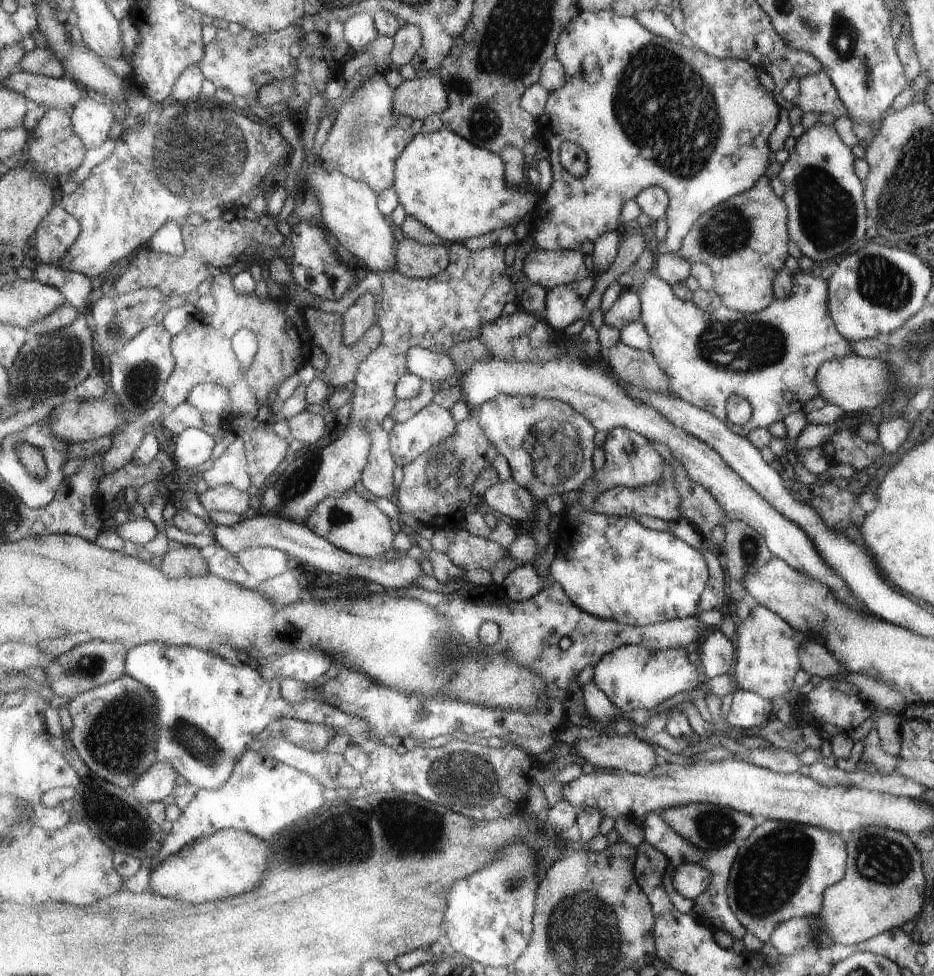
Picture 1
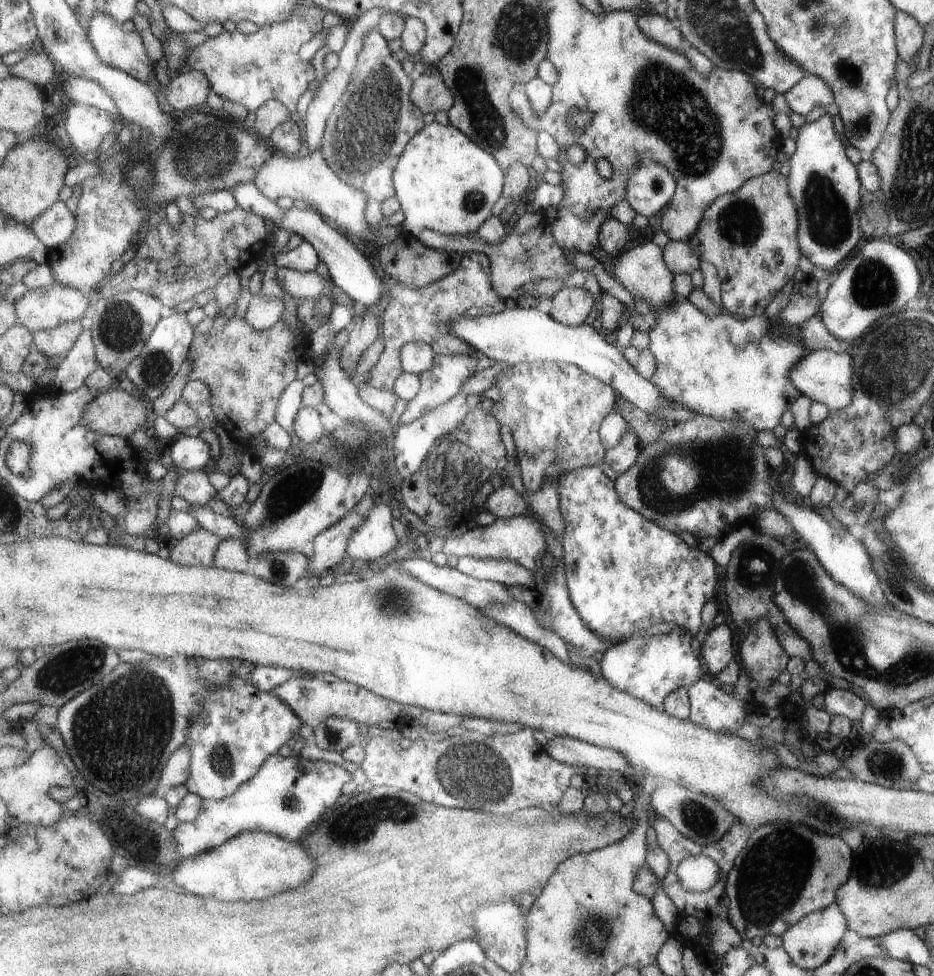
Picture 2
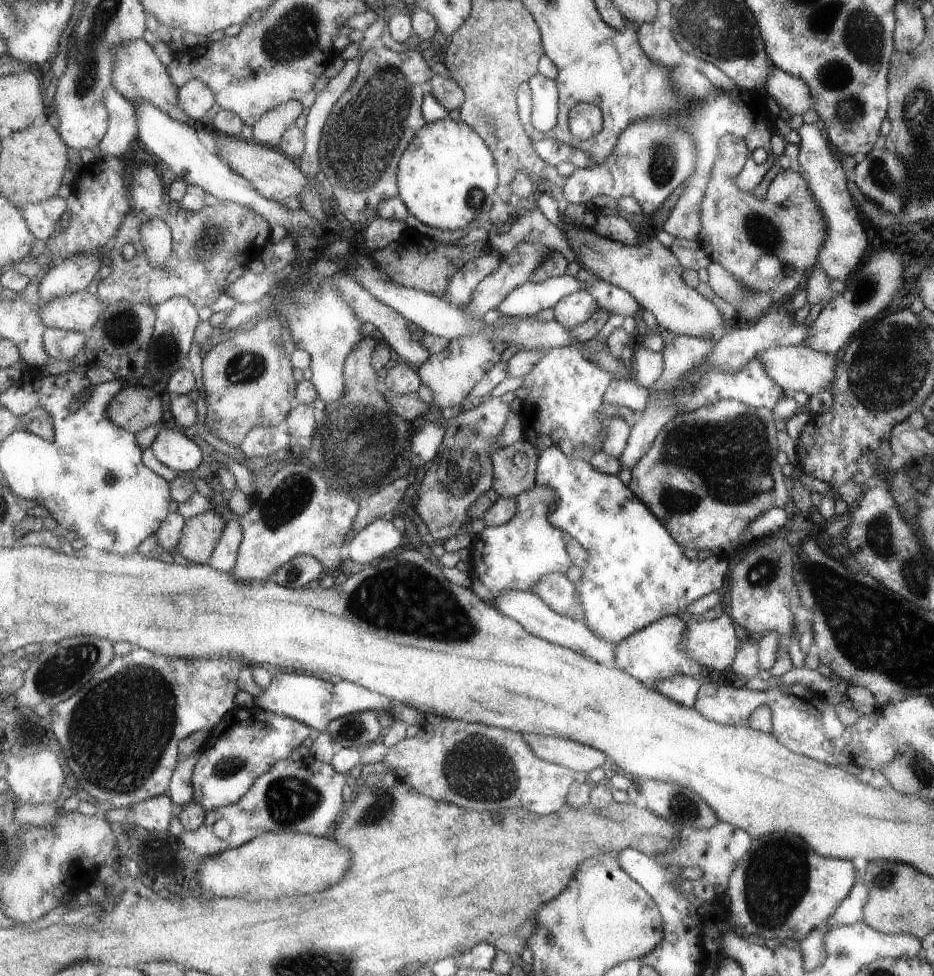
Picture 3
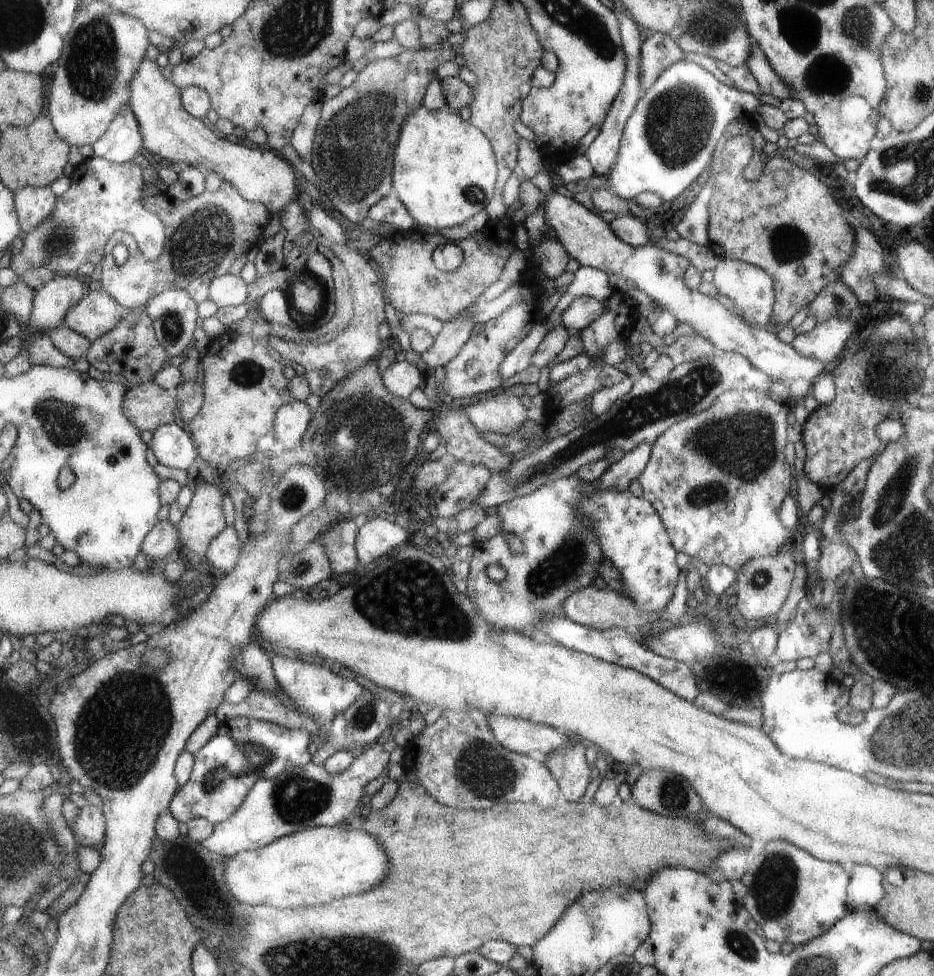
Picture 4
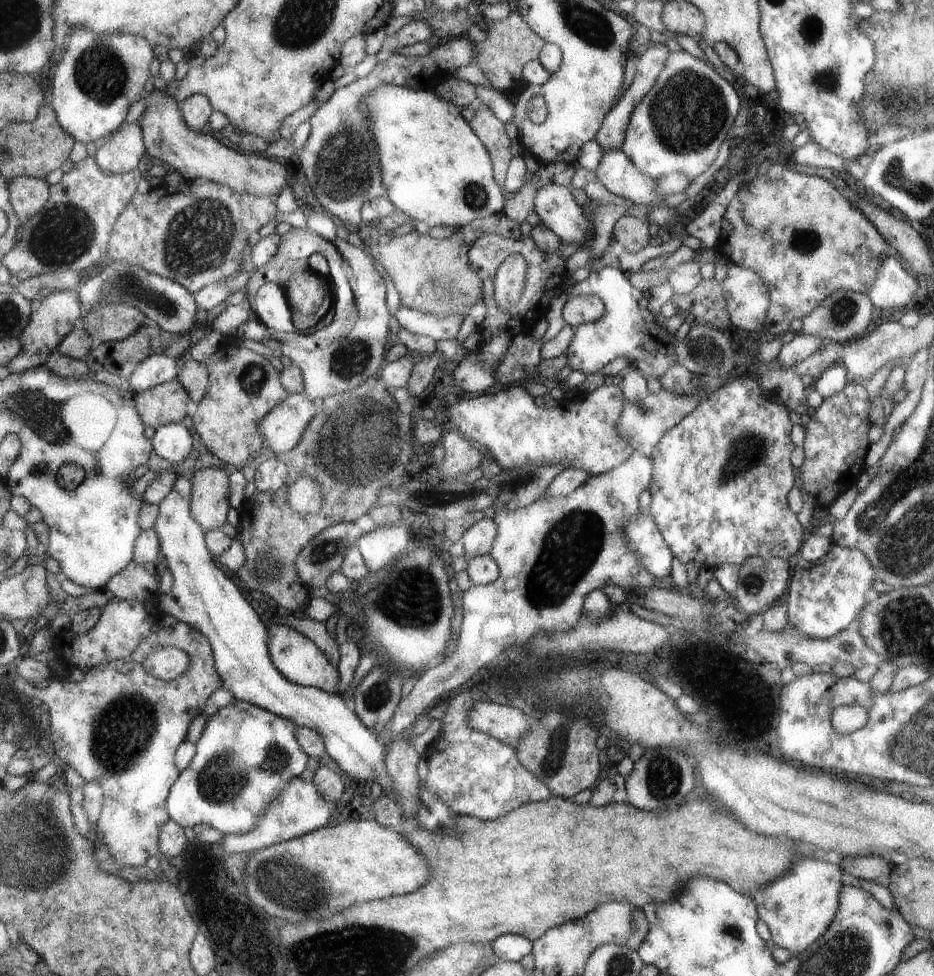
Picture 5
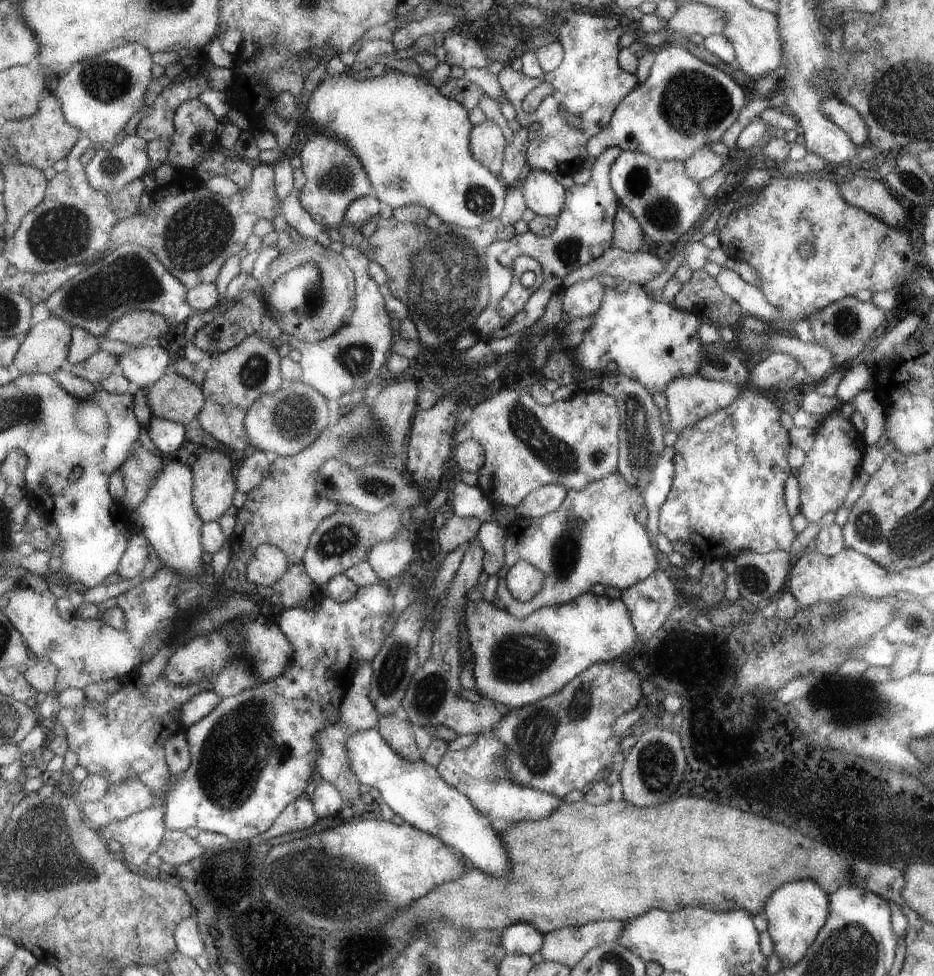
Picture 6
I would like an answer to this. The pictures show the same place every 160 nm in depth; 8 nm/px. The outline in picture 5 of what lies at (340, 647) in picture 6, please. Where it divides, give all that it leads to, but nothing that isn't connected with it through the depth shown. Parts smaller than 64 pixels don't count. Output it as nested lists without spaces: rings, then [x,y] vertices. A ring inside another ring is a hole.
[[[233,699],[207,721],[197,754],[171,787],[166,807],[183,828],[208,824],[225,834],[251,832],[283,787],[303,774],[309,755],[298,741],[298,725],[256,704]]]

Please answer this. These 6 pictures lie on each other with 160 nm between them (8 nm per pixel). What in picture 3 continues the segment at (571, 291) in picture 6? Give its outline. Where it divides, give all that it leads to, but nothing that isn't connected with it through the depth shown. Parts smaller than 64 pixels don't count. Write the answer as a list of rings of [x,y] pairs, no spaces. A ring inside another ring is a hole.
[[[581,289],[562,298],[553,309],[555,318],[565,328],[571,330],[579,324],[585,324],[600,306],[598,300],[588,290]]]

